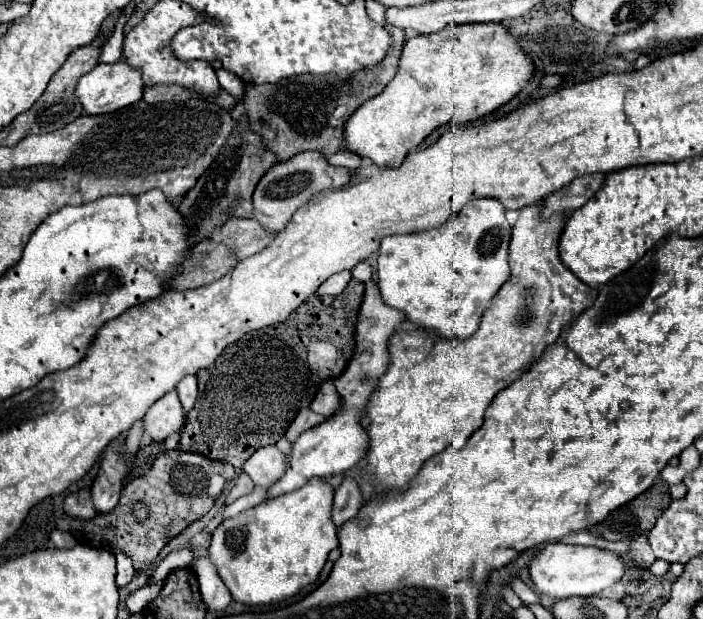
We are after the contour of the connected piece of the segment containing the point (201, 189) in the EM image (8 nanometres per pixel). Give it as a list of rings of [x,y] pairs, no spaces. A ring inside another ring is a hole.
[[[244,116],[244,122],[234,124],[234,132],[228,136],[226,148],[220,150],[216,160],[210,164],[210,168],[198,178],[196,186],[190,188],[180,204],[180,212],[188,218],[190,228],[194,230],[194,240],[210,238],[216,226],[222,226],[228,220],[226,210],[232,206],[236,218],[252,218],[252,192],[258,184],[258,180],[266,174],[266,170],[276,162],[274,152],[268,152],[262,144],[262,138],[252,132],[248,118]],[[242,194],[242,202],[236,198]]]

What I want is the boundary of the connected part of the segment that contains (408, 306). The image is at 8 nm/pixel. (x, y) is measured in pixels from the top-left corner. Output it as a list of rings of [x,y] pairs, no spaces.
[[[476,198],[438,228],[414,234],[386,236],[378,250],[378,288],[384,302],[392,308],[402,310],[408,320],[436,330],[438,336],[472,336],[480,326],[482,314],[490,308],[492,298],[498,294],[502,284],[510,280],[508,244],[512,228],[504,214],[506,208],[496,198]]]

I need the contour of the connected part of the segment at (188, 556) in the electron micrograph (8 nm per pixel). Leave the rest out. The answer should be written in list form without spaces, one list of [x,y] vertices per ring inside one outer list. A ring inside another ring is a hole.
[[[178,550],[178,552],[172,552],[166,560],[162,560],[154,572],[154,576],[148,578],[148,584],[158,584],[162,582],[170,570],[174,568],[188,568],[192,564],[192,552],[190,550]]]

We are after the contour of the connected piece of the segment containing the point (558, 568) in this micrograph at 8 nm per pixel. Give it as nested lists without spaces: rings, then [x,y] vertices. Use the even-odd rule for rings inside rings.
[[[564,542],[546,544],[530,564],[534,586],[556,600],[570,596],[594,596],[604,588],[616,584],[624,576],[624,572],[626,566],[620,554],[596,546],[572,546]]]

